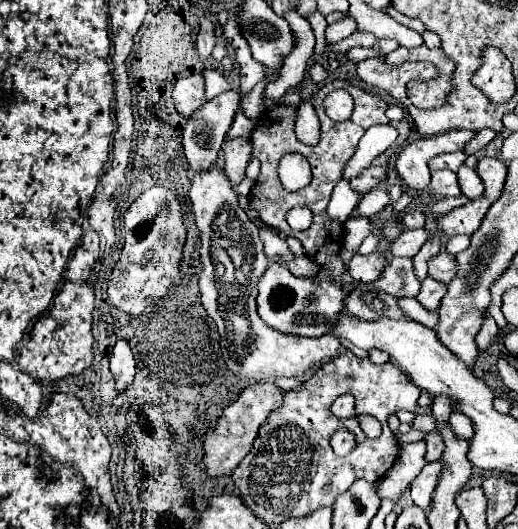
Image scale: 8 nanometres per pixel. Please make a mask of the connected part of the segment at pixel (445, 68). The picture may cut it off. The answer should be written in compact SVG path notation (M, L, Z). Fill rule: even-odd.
M425 44L417 48L399 46L397 50L385 56L385 62L391 66L399 66L403 62L417 62L417 60L437 64L439 76L428 82L411 82L409 100L413 106L419 108L441 108L453 88L452 78L455 70L453 61L445 56L441 48L427 48Z

